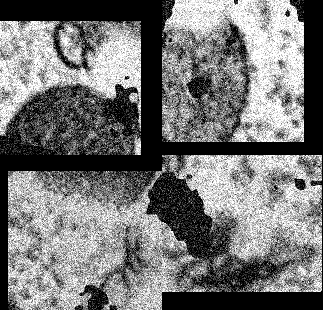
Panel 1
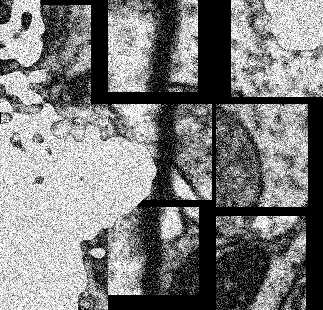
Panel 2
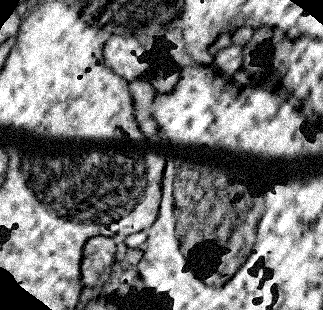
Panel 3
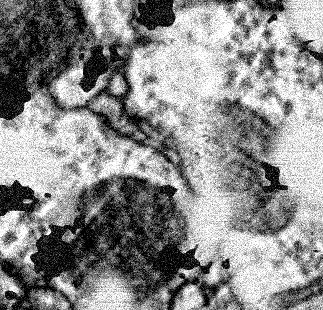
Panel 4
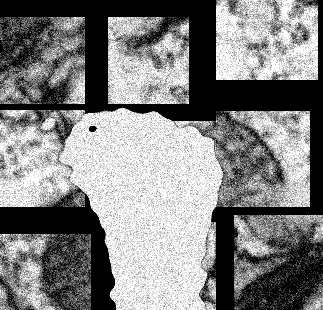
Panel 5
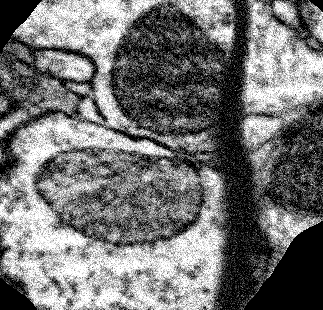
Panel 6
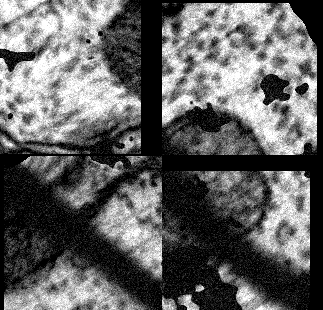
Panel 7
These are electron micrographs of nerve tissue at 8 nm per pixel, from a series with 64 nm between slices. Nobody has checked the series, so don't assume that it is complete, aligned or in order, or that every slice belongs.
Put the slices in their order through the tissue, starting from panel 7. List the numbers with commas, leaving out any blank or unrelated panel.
7, 4, 3, 6, 1, 5, 2

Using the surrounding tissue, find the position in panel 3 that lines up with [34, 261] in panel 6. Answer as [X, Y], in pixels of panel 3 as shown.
[294, 274]

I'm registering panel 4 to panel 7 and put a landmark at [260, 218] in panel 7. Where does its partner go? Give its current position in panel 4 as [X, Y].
[280, 221]

